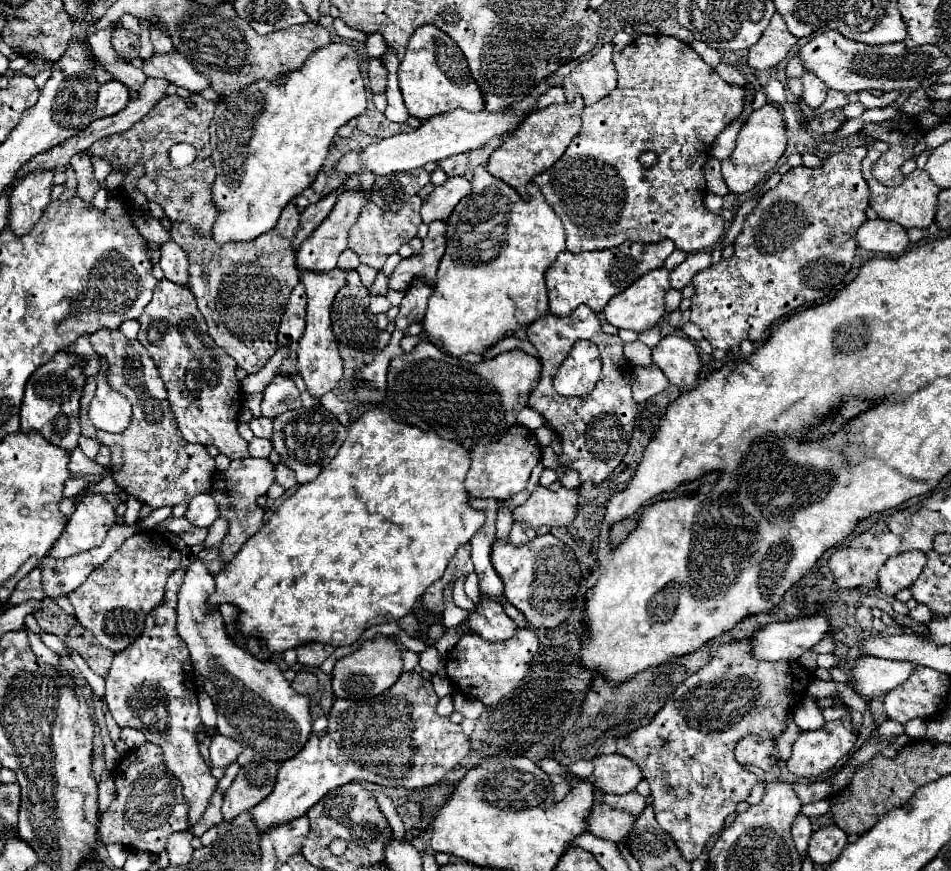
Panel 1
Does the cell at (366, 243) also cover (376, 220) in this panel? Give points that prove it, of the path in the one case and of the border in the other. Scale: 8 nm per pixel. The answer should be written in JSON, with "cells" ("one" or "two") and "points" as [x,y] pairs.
{"cells":"one","points":[[365,231]]}

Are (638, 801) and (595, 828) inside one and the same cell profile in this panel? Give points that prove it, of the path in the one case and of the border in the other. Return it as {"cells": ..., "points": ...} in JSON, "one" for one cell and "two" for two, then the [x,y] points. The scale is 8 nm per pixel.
{"cells":"two","points":[[599,799],[602,802],[609,804],[612,808],[619,808],[620,810],[631,812],[631,815],[637,817]]}

